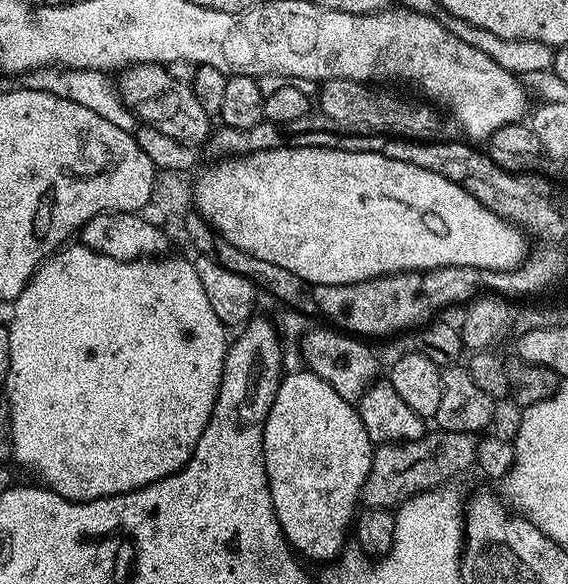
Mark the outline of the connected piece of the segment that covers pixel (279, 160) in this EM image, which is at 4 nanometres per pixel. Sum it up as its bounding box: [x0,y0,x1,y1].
[193,146,528,286]

